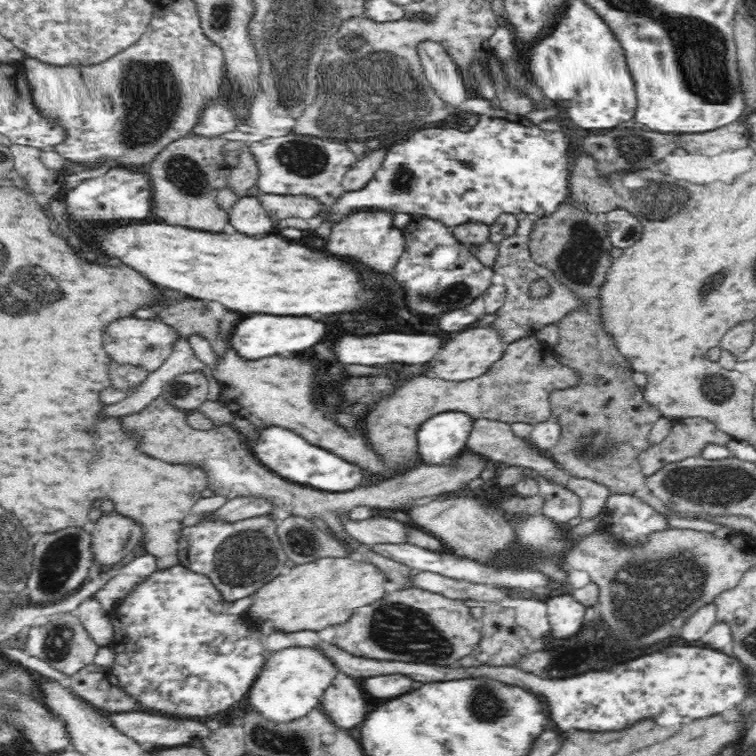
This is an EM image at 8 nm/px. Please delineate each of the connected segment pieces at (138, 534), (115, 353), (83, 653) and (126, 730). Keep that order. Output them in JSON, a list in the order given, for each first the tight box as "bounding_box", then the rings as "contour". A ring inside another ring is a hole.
[{"bounding_box":[91,514,144,570],"contour":[[[112,514],[100,518],[91,533],[92,558],[103,570],[126,560],[137,542],[143,538],[144,527],[131,518]]]},{"bounding_box":[103,315,179,374],"contour":[[[134,315],[112,320],[103,331],[103,346],[111,361],[142,368],[147,374],[156,372],[169,357],[174,340],[179,337],[174,327],[156,318],[140,319]]]},{"bounding_box":[25,613,100,677],"contour":[[[66,613],[62,618],[58,618],[58,620],[44,626],[29,627],[25,635],[26,653],[40,658],[54,670],[62,672],[68,677],[92,664],[100,647],[95,643],[75,613]]]},{"bounding_box":[110,711,210,748],"contour":[[[150,711],[110,713],[112,725],[140,745],[148,742],[159,748],[195,745],[210,730],[194,720],[168,720]]]}]

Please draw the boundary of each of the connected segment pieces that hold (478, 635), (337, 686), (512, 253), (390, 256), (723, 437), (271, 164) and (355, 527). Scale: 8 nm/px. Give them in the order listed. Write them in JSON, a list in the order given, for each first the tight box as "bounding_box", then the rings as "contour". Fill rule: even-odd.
[{"bounding_box":[334,587,483,667],"contour":[[[408,587],[391,593],[385,593],[380,601],[354,610],[350,620],[334,626],[336,635],[334,644],[348,653],[382,661],[418,662],[427,665],[450,667],[456,661],[476,651],[483,637],[483,621],[472,616],[470,607],[463,600],[452,600],[436,592],[428,592],[419,588]]]},{"bounding_box":[320,672,368,729],"contour":[[[338,672],[332,684],[324,691],[320,710],[338,729],[356,728],[368,714],[368,702],[364,700],[362,680]]]},{"bounding_box":[490,218,581,344],"contour":[[[528,218],[519,220],[516,234],[508,237],[508,240],[504,240],[504,242],[497,246],[498,258],[496,258],[494,272],[505,279],[503,286],[506,289],[507,298],[504,306],[493,314],[490,326],[500,332],[500,339],[503,340],[504,344],[524,337],[534,337],[541,328],[560,322],[572,310],[578,309],[581,306],[576,294],[570,291],[564,284],[561,284],[557,275],[547,270],[545,266],[538,265],[532,259],[530,240],[532,240],[533,228],[535,226],[536,222],[534,220]],[[536,280],[546,280],[551,294],[546,297],[532,297],[528,288]]]},{"bounding_box":[330,209,405,274],"contour":[[[366,209],[344,216],[339,223],[331,226],[330,252],[334,256],[348,258],[352,262],[360,262],[362,266],[366,266],[370,270],[392,274],[392,266],[396,266],[404,254],[405,238],[403,229],[396,228],[392,223],[390,213]]]},{"bounding_box":[636,417,730,477],"contour":[[[680,417],[674,420],[670,434],[660,444],[655,446],[648,445],[644,451],[637,454],[636,460],[639,461],[643,476],[648,477],[658,469],[664,468],[667,464],[700,455],[707,444],[725,446],[728,442],[730,442],[730,435],[720,430],[712,421],[700,417]]]},{"bounding_box":[248,133,360,206],"contour":[[[296,133],[280,137],[268,137],[248,144],[256,164],[257,186],[264,193],[309,196],[320,201],[323,206],[334,204],[345,193],[342,188],[344,175],[360,159],[345,142],[327,141],[316,136]]]},{"bounding_box":[339,517,411,545],"contour":[[[343,517],[339,522],[343,530],[347,530],[352,538],[355,538],[364,545],[411,543],[409,542],[409,532],[407,532],[406,525],[397,520],[371,517],[361,521],[354,521],[348,517]]]}]

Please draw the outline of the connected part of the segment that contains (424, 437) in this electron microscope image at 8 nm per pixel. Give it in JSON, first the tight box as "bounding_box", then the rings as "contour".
{"bounding_box":[416,411,474,466],"contour":[[[462,411],[441,412],[428,418],[416,432],[420,462],[428,466],[459,465],[474,421]]]}

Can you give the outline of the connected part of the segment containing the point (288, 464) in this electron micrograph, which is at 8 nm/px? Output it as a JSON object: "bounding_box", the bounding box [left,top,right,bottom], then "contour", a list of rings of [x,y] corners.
{"bounding_box":[251,426,363,492],"contour":[[[280,426],[258,428],[255,439],[252,439],[251,452],[271,471],[294,482],[300,487],[308,487],[316,491],[348,492],[363,486],[363,476],[357,464],[348,462],[324,448],[316,448],[300,435]]]}

